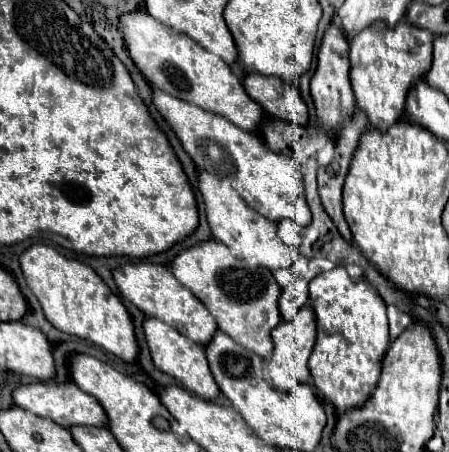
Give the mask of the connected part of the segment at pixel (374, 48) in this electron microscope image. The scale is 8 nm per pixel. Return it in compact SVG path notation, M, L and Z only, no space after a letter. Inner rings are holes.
M401 20L391 32L361 32L351 42L349 80L355 104L363 110L375 130L387 132L403 116L403 100L411 80L415 80L415 76L421 78L431 66L431 40L431 32L407 28L407 22Z

